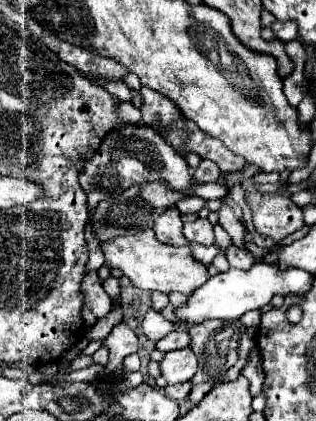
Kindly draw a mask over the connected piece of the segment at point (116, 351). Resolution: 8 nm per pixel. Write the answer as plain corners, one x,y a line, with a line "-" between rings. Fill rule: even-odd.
119,322
103,340
103,344
109,348
109,364
105,366
105,370
115,376
121,374
123,358
133,352
139,352
139,338
125,322

